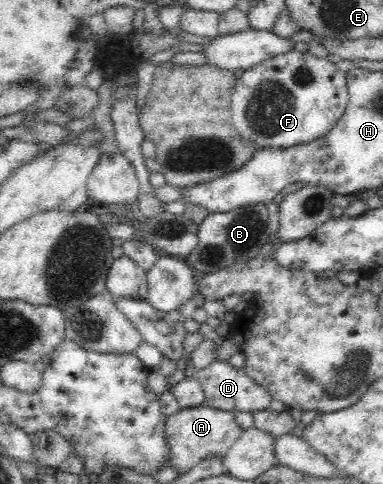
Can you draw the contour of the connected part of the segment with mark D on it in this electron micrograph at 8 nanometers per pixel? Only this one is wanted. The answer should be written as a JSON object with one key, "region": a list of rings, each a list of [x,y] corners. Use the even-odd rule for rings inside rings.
{"region":[[[216,359],[211,365],[195,374],[205,395],[209,407],[220,411],[251,412],[270,408],[273,397],[255,381],[252,381],[243,368],[235,368],[228,361]]]}

